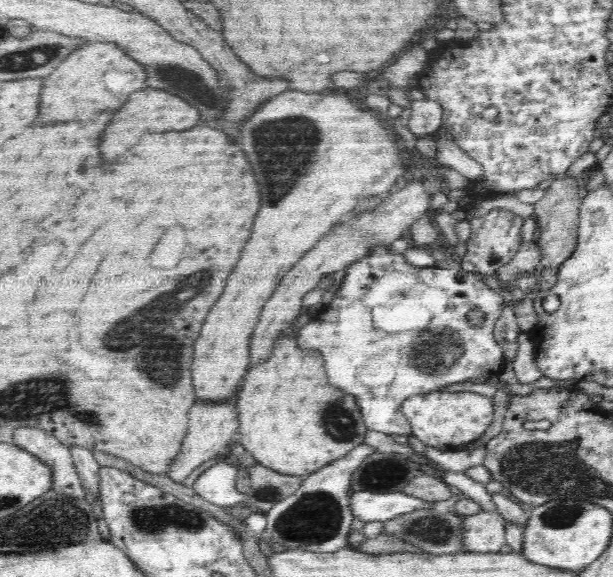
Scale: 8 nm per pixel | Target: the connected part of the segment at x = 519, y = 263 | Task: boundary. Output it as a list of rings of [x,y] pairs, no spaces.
[[[536,240],[524,242],[508,264],[501,266],[495,273],[500,282],[516,280],[524,273],[534,273],[541,259],[541,250]]]

